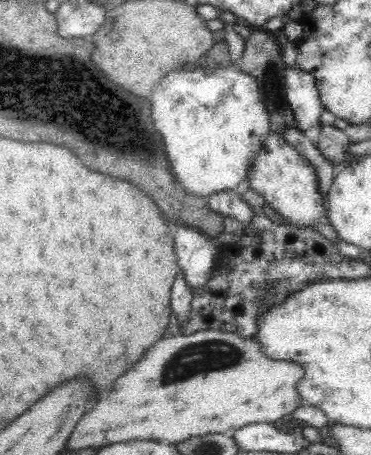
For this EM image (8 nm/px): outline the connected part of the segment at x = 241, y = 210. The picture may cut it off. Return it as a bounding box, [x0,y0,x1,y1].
[206,190,255,226]

